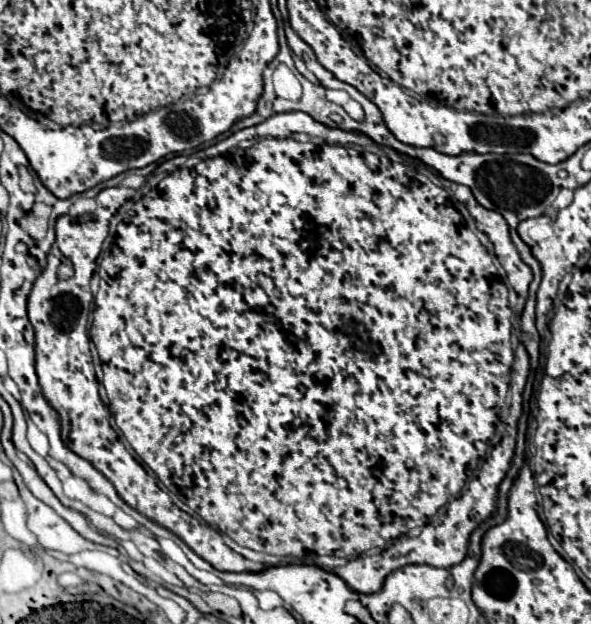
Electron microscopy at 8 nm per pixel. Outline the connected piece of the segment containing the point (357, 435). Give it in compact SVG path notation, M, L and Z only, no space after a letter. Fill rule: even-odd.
M283 112L283 114L275 114L275 116L267 118L265 122L257 124L257 126L253 126L253 128L239 130L239 132L231 134L227 140L217 142L217 144L213 144L213 146L209 146L209 148L205 148L205 150L201 150L201 152L195 152L193 156L199 158L197 164L177 168L175 172L167 174L167 176L165 176L157 186L153 186L153 188L149 188L149 186L143 186L143 188L139 188L139 190L131 190L131 188L123 188L123 186L105 188L105 190L101 190L101 192L97 194L97 210L95 210L91 216L87 216L87 218L71 218L71 216L67 216L67 214L65 214L65 216L59 216L57 222L55 222L55 234L57 234L57 238L55 238L55 244L51 246L51 252L47 254L47 266L41 270L41 274L39 274L37 280L33 282L33 288L31 288L31 294L29 294L29 300L27 300L27 316L29 316L29 320L31 320L33 328L35 328L35 370L37 370L39 386L41 386L41 392L43 392L45 400L47 400L47 402L51 404L51 408L59 414L59 424L61 424L61 438L63 438L63 442L65 442L77 456L81 456L81 458L85 458L87 462L91 462L91 464L115 486L117 494L119 494L131 508L135 508L137 512L141 512L141 514L147 516L149 520L157 522L159 526L167 526L169 530L173 530L173 534L177 534L197 556L201 556L203 560L207 560L207 562L217 570L223 570L223 572L259 572L265 568L264 565L258 565L235 552L233 548L229 548L229 546L223 542L223 536L219 536L219 532L223 532L223 534L227 534L233 542L237 542L239 546L247 546L247 548L251 548L251 550L267 552L267 554L275 554L275 556L293 556L293 558L297 558L297 560L311 558L311 556L345 558L347 562L345 562L343 566L331 568L331 572L337 574L339 578L343 578L345 584L347 584L353 592L359 592L359 594L375 594L375 592L381 590L381 586L383 586L383 582L385 582L385 576L389 576L393 570L403 568L403 566L407 566L407 564L429 564L429 566L439 566L439 568L451 568L451 566L459 564L459 562L465 558L465 554L467 554L467 544L469 544L471 532L473 532L481 522L485 522L485 520L497 510L497 490L499 490L499 484L503 482L507 470L511 468L511 460L513 460L513 454L515 454L517 422L519 420L519 414L522 414L522 393L530 370L530 358L525 346L520 344L515 352L513 364L513 348L511 348L511 308L509 308L509 300L507 300L509 290L507 290L507 286L503 284L503 280L501 280L501 276L499 276L499 272L497 272L497 268L495 268L495 264L493 264L493 256L487 252L487 248L481 244L479 236L467 226L465 218L459 214L459 210L457 210L457 204L461 204L459 200L463 200L463 204L465 204L465 206L469 208L469 212L475 216L477 228L479 228L481 232L485 232L485 234L489 236L489 240L495 244L495 256L499 258L499 262L501 262L503 268L507 270L509 282L513 284L513 288L515 288L515 292L517 292L518 301L515 311L518 314L521 314L525 306L527 288L529 288L533 276L531 276L531 268L519 258L519 252L517 252L515 244L511 242L509 226L507 226L505 218L503 218L499 212L491 212L491 210L485 210L483 206L479 206L479 202L473 198L473 194L471 194L471 190L469 190L467 186L459 186L459 184L441 178L442 185L455 192L455 196L451 198L445 188L435 186L429 176L425 176L423 172L419 172L419 162L415 162L413 158L409 158L409 156L405 156L405 154L399 154L399 152L393 155L391 148L375 146L375 142L373 142L371 138L369 138L369 144L367 144L367 136L365 136L365 134L359 134L359 132L343 132L343 130L327 128L327 126L321 126L321 124L319 124L319 132L321 132L321 134L317 134L317 124L319 124L319 122L315 122L315 120L313 120L309 114L305 114L305 112ZM295 132L309 132L311 136L319 136L319 138L323 138L325 142L323 142L323 144L297 142L295 138L289 138L289 136L295 134ZM131 196L133 196L131 208L125 210L125 216L121 218L121 222L119 222L117 228L115 228L115 238L113 238L111 250L109 250L109 254L103 254L103 258L101 258L101 262L99 262L99 266L97 266L97 274L99 274L101 282L99 282L99 292L95 294L95 308L93 308L93 294L91 294L91 290L89 290L89 280L91 280L91 274L93 274L93 270L95 270L95 260L97 260L97 256L99 256L99 252L101 252L103 240L105 240L107 234L109 234L109 220L111 220L111 216L119 210L119 206L123 206L127 203L127 200L129 200ZM63 258L69 258L69 260L73 262L75 274L73 274L73 278L69 278L69 280L59 280L59 278L57 278L57 268L59 268L59 264L61 264ZM91 308L93 308L91 340L93 340L93 344L95 344L95 348L97 348L97 354L99 354L99 358L101 358L103 386L105 386L105 390L107 390L109 410L107 410L107 406L105 406L105 404L101 402L101 398L99 398L99 392L97 392L99 384L97 384L95 366L93 366L91 350L89 350L87 316L89 316ZM509 386L511 387L511 416L507 416L507 418L503 420L503 418L501 418L501 412L503 412L503 408L505 408L505 400L507 400ZM109 412L113 414L113 418L115 418L119 430L123 432L123 436L127 438L127 442L131 444L131 448L137 452L137 456L139 456L139 452L187 452L187 456L167 456L167 464L163 464L163 460L151 460L151 470L157 474L157 478L165 484L165 488L167 488L173 496L177 496L181 502L185 502L185 504L187 504L193 512L197 512L207 524L203 524L203 520L195 520L195 516L191 516L191 514L183 512L181 508L177 508L170 496L159 496L161 489L159 488L159 484L157 484L157 480L155 480L155 476L147 474L147 468L145 468L141 462L137 462L137 460L127 452L125 442L117 438L117 432L115 432L115 430L111 428L111 424L109 424L109 418L111 418ZM427 526L433 526L435 536L433 536L433 534L427 536L427 538L423 536L423 530L425 530Z

